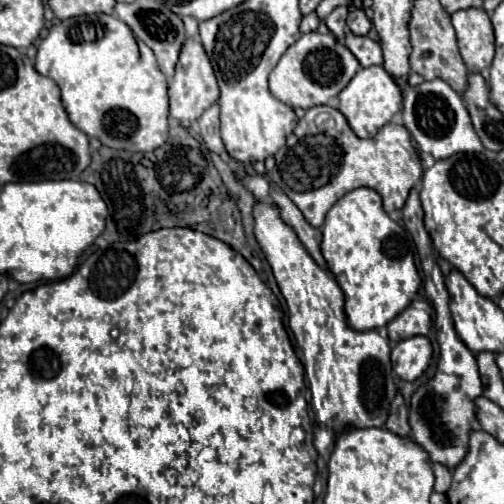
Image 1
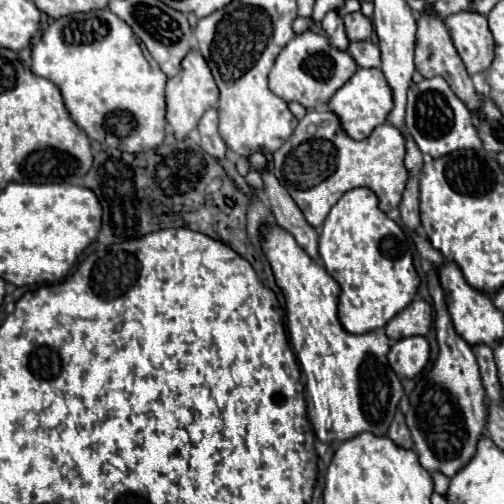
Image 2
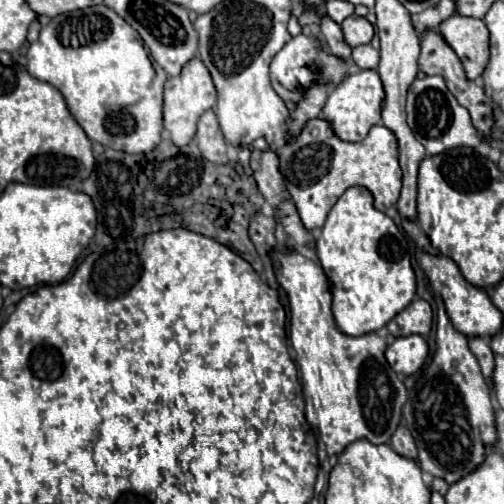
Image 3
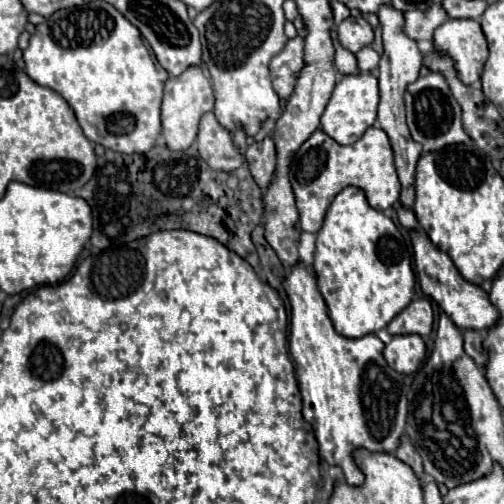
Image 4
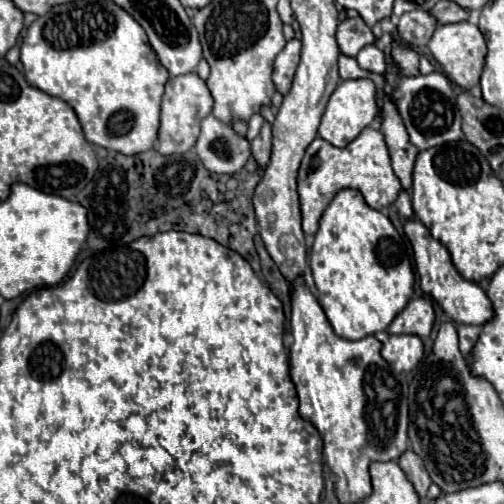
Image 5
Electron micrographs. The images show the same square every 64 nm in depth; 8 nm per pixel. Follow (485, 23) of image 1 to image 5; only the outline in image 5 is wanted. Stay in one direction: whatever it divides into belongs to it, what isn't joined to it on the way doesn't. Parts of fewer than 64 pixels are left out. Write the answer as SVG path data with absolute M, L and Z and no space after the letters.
M456 22L456 24L440 24L432 34L428 48L432 50L436 62L442 66L444 74L462 90L470 90L480 82L480 74L486 58L486 40L476 24Z

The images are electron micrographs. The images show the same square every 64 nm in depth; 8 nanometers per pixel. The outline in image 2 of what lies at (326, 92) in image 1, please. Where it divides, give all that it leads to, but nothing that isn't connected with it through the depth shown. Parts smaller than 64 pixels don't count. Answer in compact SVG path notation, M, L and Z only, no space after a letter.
M304 32L298 34L280 52L276 64L270 70L270 90L284 102L298 102L306 110L326 110L328 100L338 88L342 88L356 72L356 62L344 50L332 48L326 36Z

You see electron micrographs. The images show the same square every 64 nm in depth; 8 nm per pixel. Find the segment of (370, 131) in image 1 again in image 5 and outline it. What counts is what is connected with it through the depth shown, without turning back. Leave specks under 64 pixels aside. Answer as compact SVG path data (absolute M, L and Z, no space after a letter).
M358 78L358 80L342 80L334 94L328 100L326 112L322 116L318 134L332 142L334 146L346 146L350 144L364 128L368 128L374 118L378 116L378 104L376 104L376 84L370 78Z

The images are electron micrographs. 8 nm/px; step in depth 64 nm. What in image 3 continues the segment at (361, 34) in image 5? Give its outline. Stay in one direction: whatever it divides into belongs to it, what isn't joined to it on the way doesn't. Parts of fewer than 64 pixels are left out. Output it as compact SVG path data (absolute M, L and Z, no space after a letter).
M348 16L342 22L342 30L344 30L344 40L348 42L348 46L360 46L360 44L368 44L374 36L374 26L362 18L362 16Z

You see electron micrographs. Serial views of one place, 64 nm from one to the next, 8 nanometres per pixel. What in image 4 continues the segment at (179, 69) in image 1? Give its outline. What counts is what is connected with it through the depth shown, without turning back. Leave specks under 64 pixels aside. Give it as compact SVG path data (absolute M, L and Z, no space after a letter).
M200 66L186 68L180 76L168 78L164 86L164 102L162 102L162 136L172 150L184 150L190 148L196 132L198 132L198 120L204 112L210 112L214 108L214 90Z

